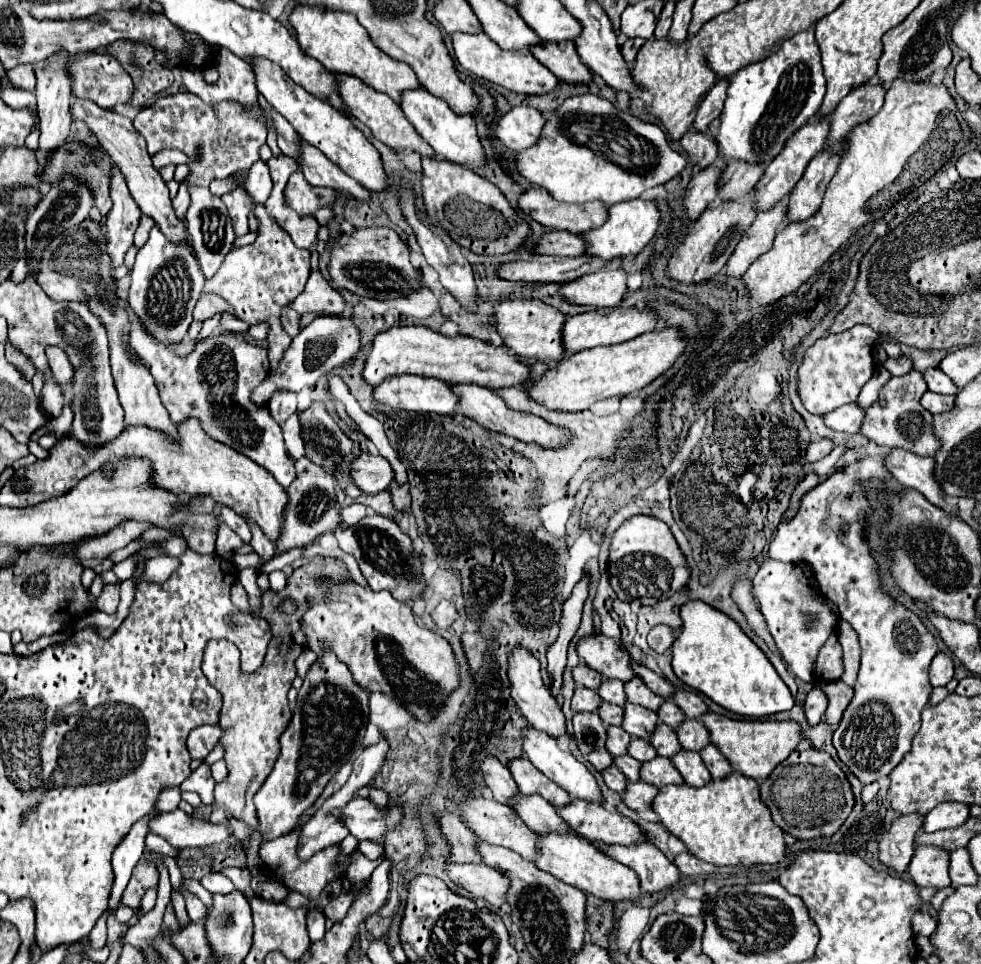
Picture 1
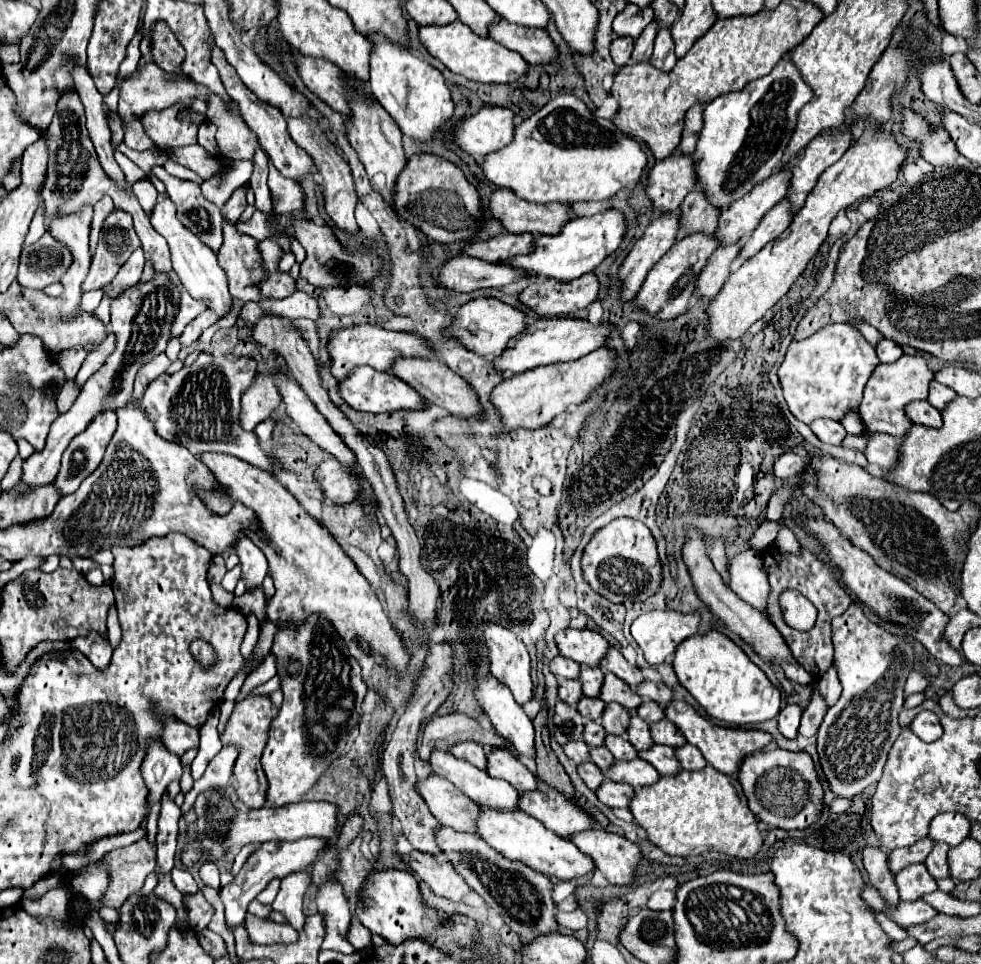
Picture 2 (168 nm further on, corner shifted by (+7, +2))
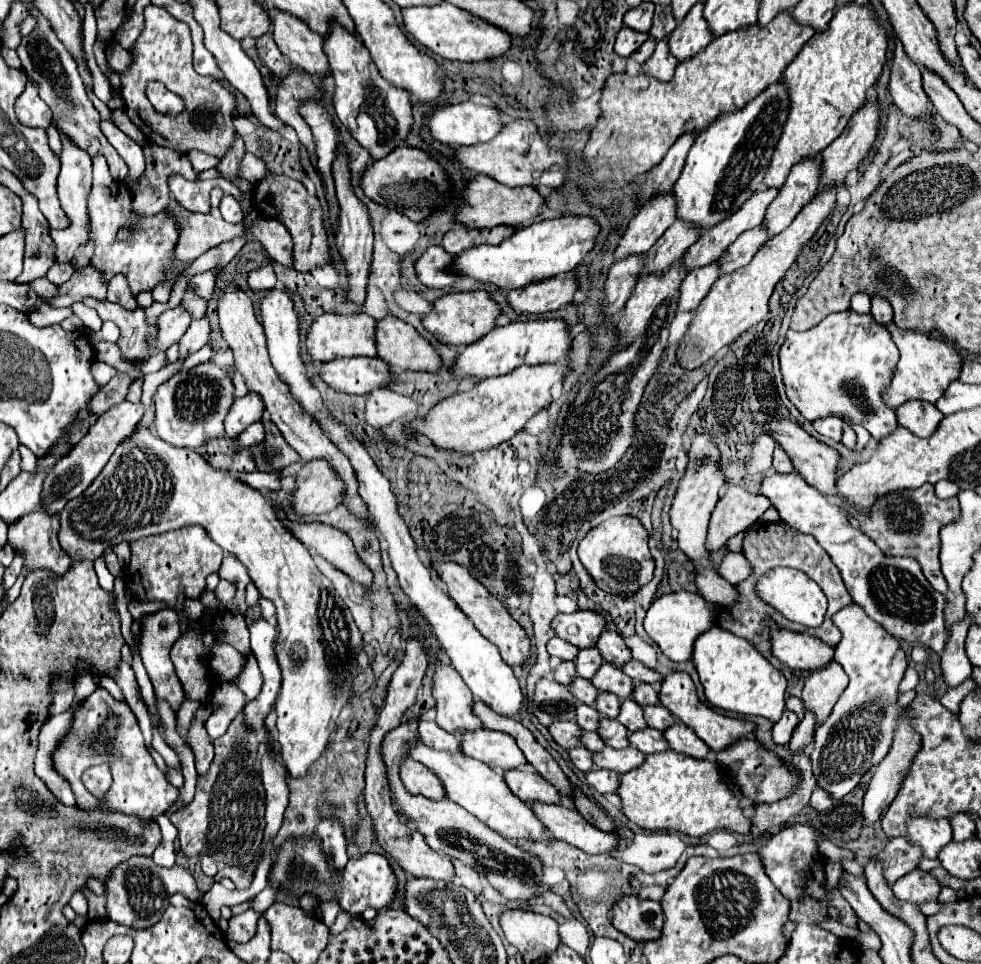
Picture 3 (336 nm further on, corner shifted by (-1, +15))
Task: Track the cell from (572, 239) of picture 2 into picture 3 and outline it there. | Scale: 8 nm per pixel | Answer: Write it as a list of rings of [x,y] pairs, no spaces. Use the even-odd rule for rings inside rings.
[[[565,215],[551,221],[535,221],[529,227],[517,229],[515,235],[499,245],[479,245],[477,249],[463,251],[455,257],[453,269],[461,275],[489,281],[511,291],[531,281],[541,281],[573,271],[593,251],[599,233],[601,225],[587,215]]]

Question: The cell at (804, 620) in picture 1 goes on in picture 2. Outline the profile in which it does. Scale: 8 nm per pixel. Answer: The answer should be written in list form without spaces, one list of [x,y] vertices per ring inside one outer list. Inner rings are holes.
[[[745,550],[729,562],[727,586],[741,600],[749,602],[751,606],[755,606],[767,616],[765,606],[767,606],[769,582],[767,582],[767,572],[761,564],[761,556],[757,550]]]

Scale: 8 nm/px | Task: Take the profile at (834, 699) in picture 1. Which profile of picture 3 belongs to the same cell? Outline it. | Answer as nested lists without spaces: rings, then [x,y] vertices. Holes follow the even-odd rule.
[[[805,711],[803,721],[797,725],[797,729],[793,731],[793,737],[791,737],[791,741],[789,741],[791,751],[803,751],[803,749],[813,741],[815,725],[817,725],[815,713],[813,713],[813,711]]]

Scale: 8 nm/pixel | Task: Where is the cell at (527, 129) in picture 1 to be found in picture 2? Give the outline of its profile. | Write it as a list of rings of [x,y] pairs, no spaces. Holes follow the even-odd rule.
[[[483,106],[475,116],[467,116],[461,124],[455,126],[453,132],[453,142],[467,154],[471,156],[487,156],[495,150],[501,150],[507,146],[513,138],[515,126],[513,126],[513,112],[509,108],[499,108],[499,106]]]

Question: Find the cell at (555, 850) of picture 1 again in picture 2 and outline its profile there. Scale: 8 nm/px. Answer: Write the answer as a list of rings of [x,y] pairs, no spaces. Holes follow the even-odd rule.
[[[479,806],[475,830],[489,846],[493,846],[505,858],[519,860],[529,868],[543,872],[547,876],[557,876],[559,880],[571,880],[595,870],[591,858],[581,854],[577,846],[573,846],[573,842],[559,838],[557,834],[547,830],[539,820],[531,818],[521,810],[491,810],[487,806]]]

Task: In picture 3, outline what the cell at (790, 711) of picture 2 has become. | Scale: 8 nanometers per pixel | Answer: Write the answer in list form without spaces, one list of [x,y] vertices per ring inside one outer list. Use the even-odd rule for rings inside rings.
[[[785,709],[783,717],[773,727],[773,739],[775,739],[775,743],[787,743],[791,739],[793,729],[797,727],[797,723],[799,723],[799,717],[793,711]]]

